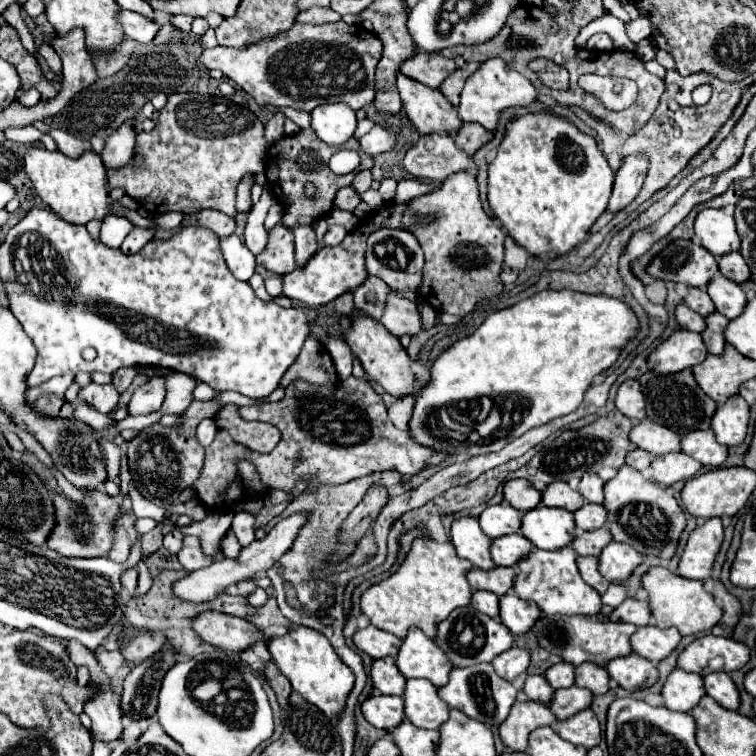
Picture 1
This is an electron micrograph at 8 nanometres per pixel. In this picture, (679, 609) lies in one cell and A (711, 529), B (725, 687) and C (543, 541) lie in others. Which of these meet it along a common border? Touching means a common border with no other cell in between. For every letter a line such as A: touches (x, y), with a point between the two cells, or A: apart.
A: touches (687, 577)
B: apart
C: apart

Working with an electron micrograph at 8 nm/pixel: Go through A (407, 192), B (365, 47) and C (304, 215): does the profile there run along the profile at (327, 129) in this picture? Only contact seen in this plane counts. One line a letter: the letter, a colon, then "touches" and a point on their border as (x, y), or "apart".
A: apart
B: touches (335, 102)
C: touches (319, 139)

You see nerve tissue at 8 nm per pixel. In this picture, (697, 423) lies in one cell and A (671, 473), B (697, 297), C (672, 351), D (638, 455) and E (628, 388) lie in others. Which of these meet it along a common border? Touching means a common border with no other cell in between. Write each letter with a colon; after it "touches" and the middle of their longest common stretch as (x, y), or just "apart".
A: apart
B: apart
C: touches (670, 373)
D: apart
E: touches (643, 397)

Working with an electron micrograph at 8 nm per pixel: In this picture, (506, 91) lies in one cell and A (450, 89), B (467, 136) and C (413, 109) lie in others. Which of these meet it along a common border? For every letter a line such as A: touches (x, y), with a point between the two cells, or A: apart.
A: touches (465, 83)
B: touches (479, 126)
C: touches (459, 115)

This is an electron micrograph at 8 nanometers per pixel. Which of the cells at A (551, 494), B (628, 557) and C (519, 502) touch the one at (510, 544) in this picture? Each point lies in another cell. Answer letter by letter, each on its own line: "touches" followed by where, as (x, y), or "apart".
A: apart
B: apart
C: apart

